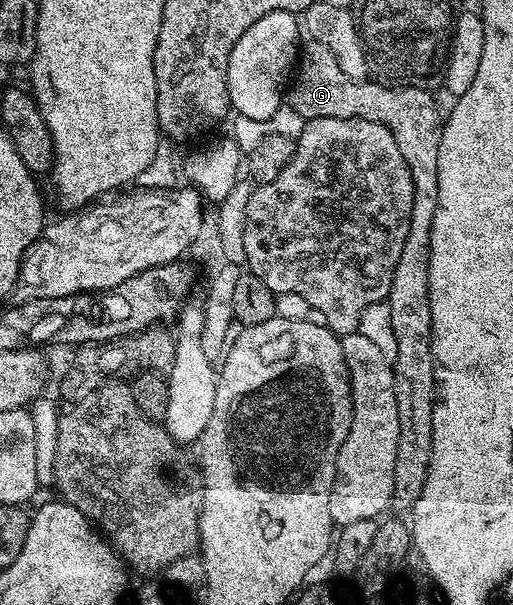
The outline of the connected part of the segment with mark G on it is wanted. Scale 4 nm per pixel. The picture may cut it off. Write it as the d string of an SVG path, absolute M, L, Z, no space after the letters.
M310 39L309 45L302 47L299 52L299 59L295 65L295 71L291 76L291 87L287 92L288 107L294 108L305 121L315 118L363 118L367 122L379 122L379 126L387 126L399 145L399 154L403 154L403 162L411 170L413 179L413 201L411 202L411 222L407 226L407 242L403 242L403 251L399 253L399 262L395 262L395 274L391 278L391 290L387 303L391 306L391 327L395 334L395 358L391 361L393 366L393 377L395 378L395 402L399 406L399 448L395 454L395 486L393 487L394 497L398 501L406 500L412 502L419 498L421 487L425 481L425 475L431 462L431 450L433 449L433 431L431 430L431 418L433 417L433 402L435 399L435 381L433 378L433 339L431 338L431 298L429 297L429 263L431 262L431 222L435 222L435 210L439 206L439 142L441 141L441 130L443 127L443 112L437 109L437 104L433 101L434 93L424 88L394 88L388 84L382 84L372 78L364 80L352 80L339 70L339 62L335 62L335 54L327 50L318 40Z

